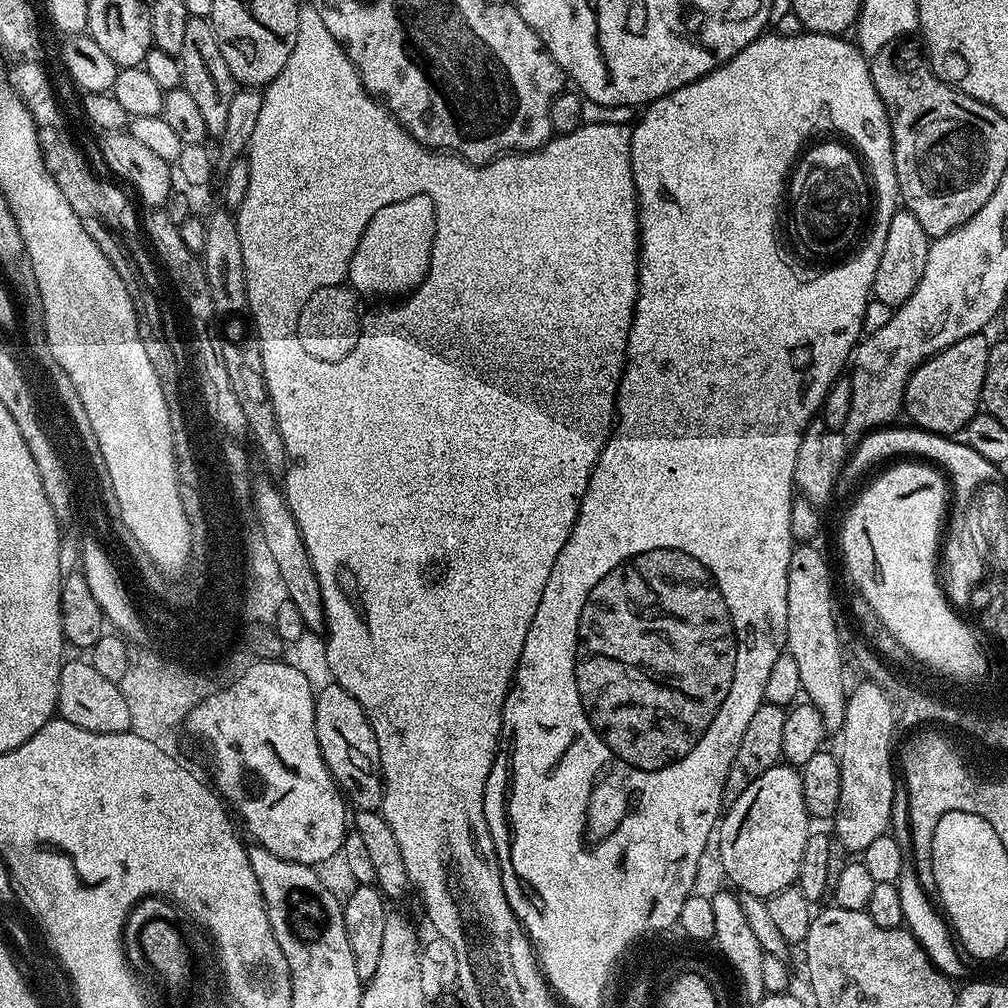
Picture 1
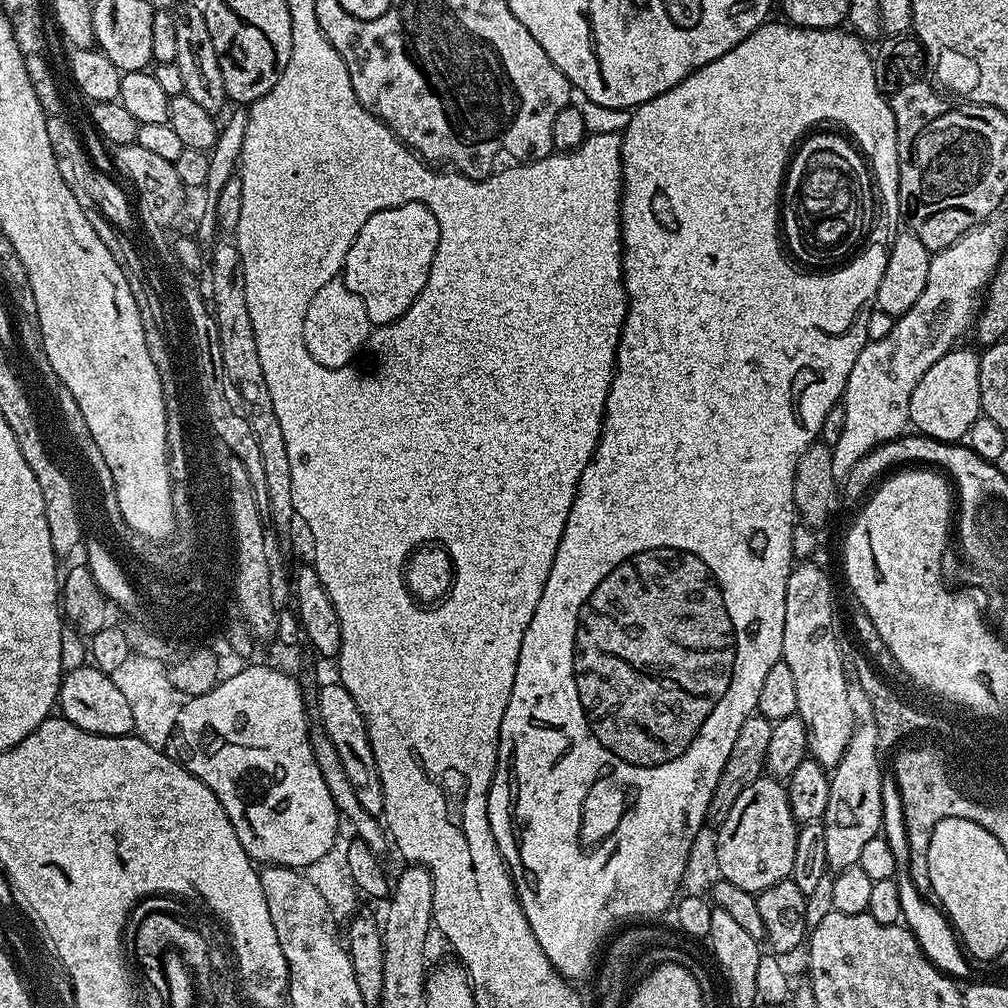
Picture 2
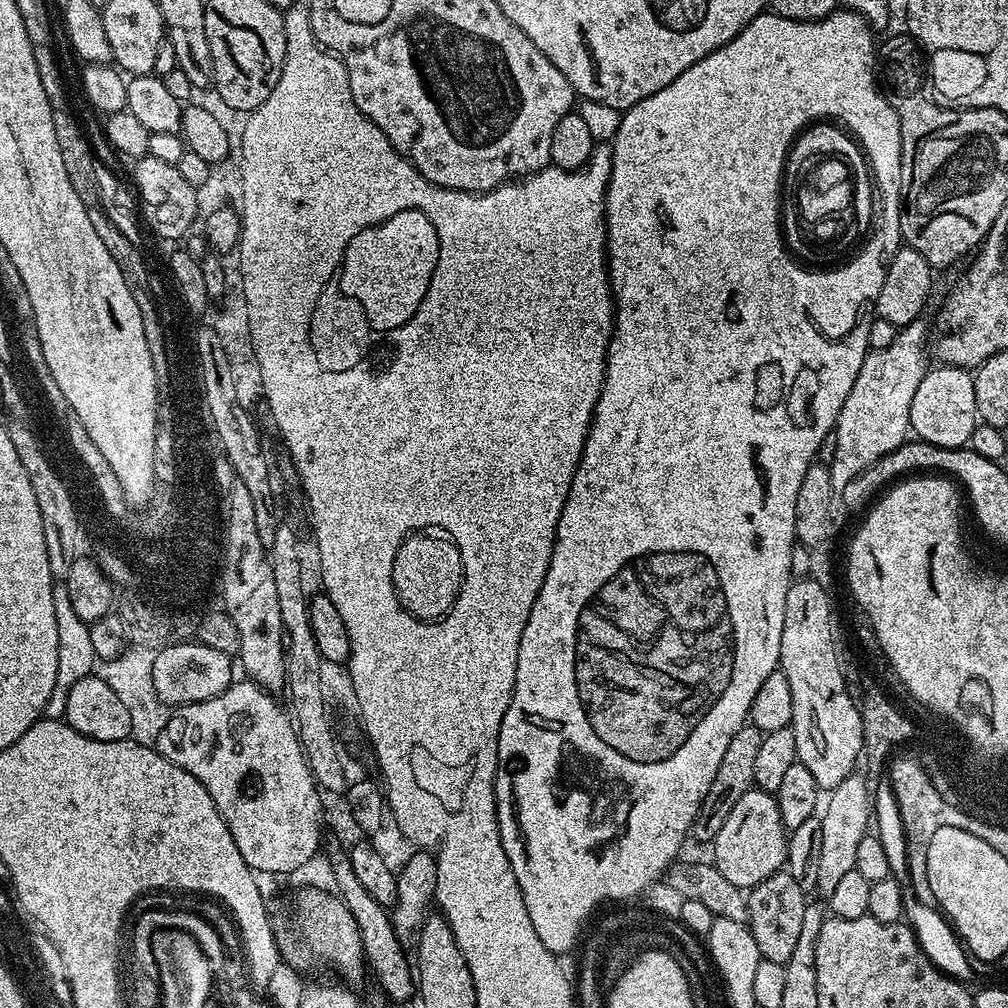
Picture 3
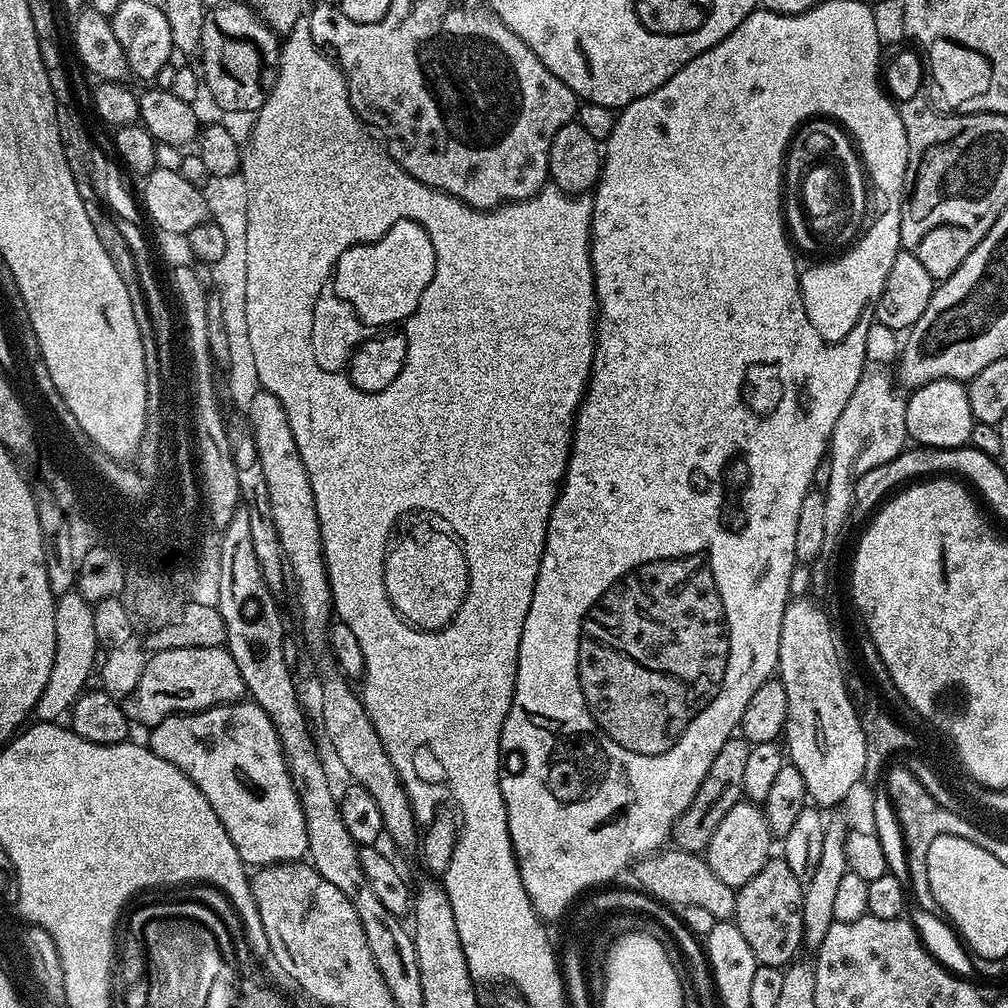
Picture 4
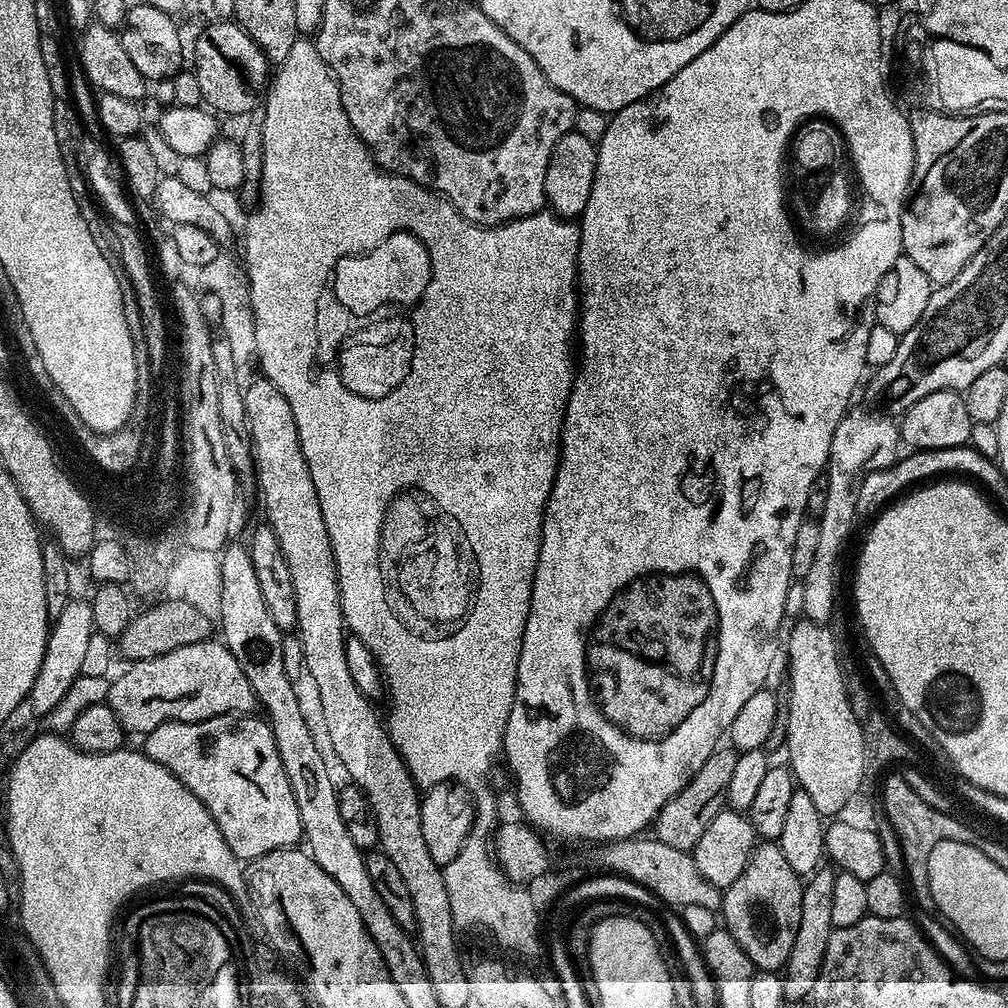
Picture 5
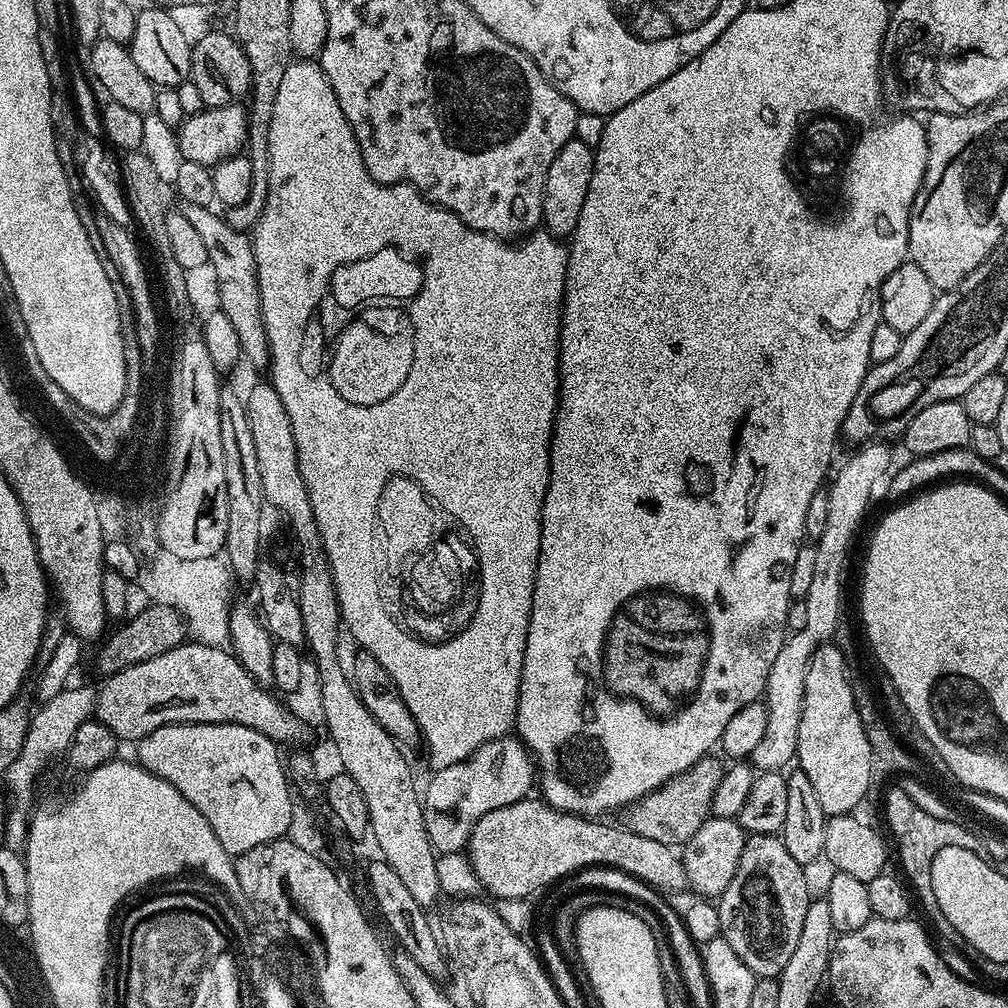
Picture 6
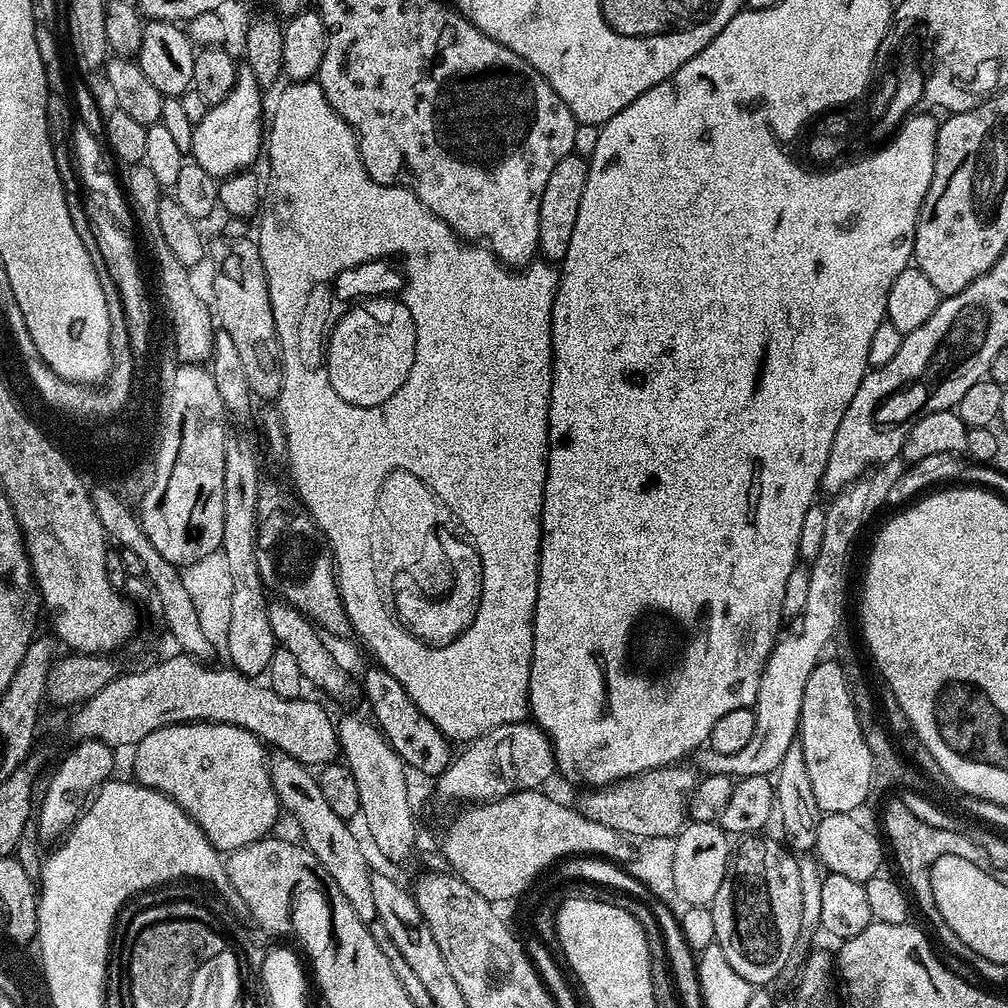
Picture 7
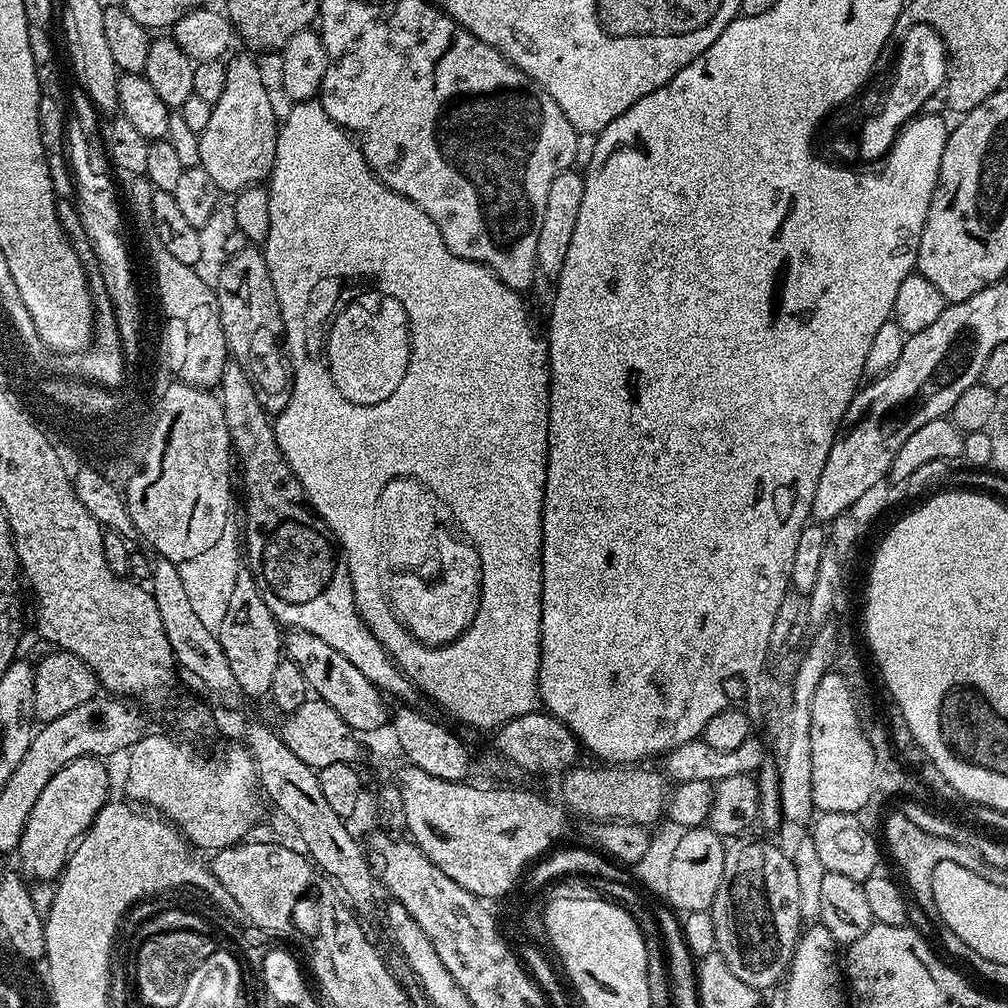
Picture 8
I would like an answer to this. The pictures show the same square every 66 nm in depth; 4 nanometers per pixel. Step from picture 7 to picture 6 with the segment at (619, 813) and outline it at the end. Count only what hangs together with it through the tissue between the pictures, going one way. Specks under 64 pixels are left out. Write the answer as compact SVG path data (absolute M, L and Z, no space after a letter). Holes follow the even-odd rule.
M709 754L701 758L687 772L678 774L673 780L667 780L660 788L646 794L635 804L628 805L623 813L623 827L634 834L642 834L642 838L651 838L653 842L662 842L673 846L683 846L687 840L694 838L698 826L710 819L714 790L718 790L718 782L722 782L725 765Z

